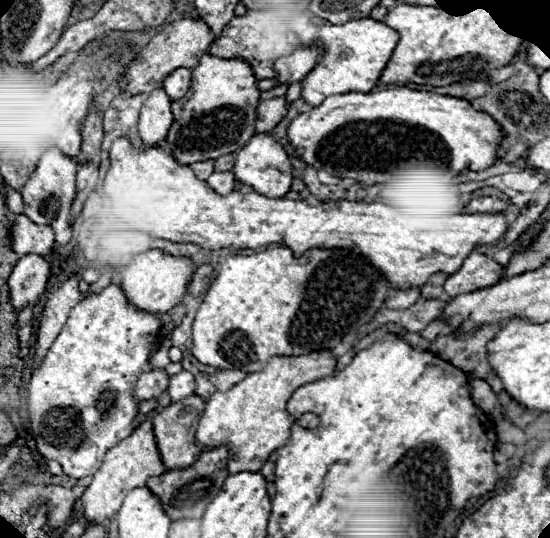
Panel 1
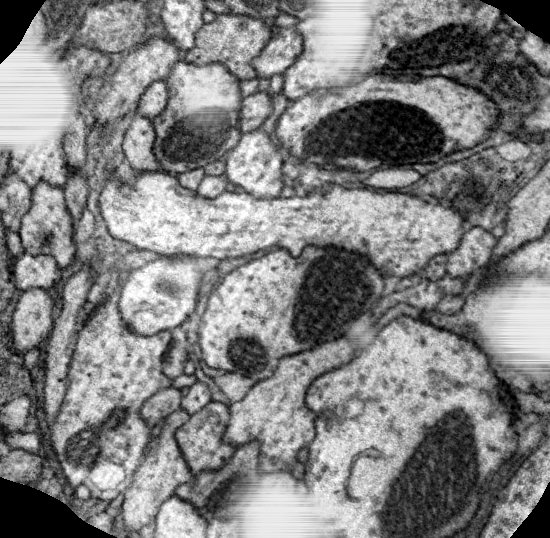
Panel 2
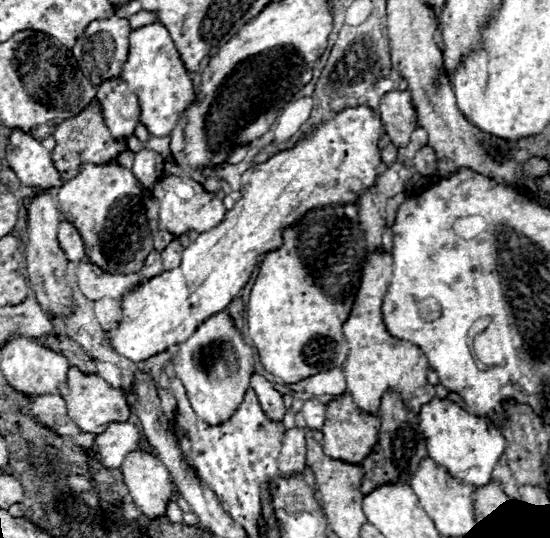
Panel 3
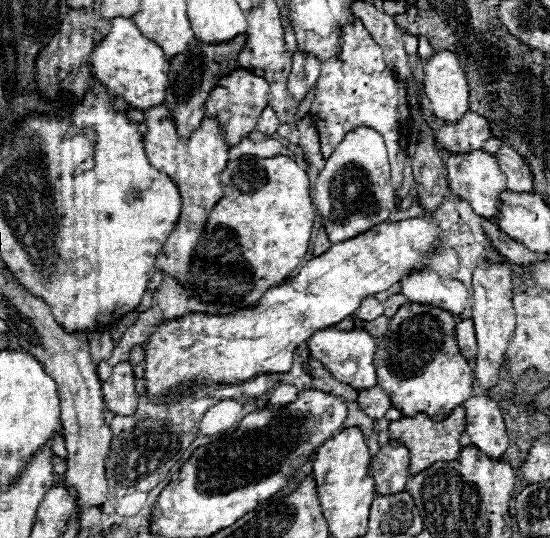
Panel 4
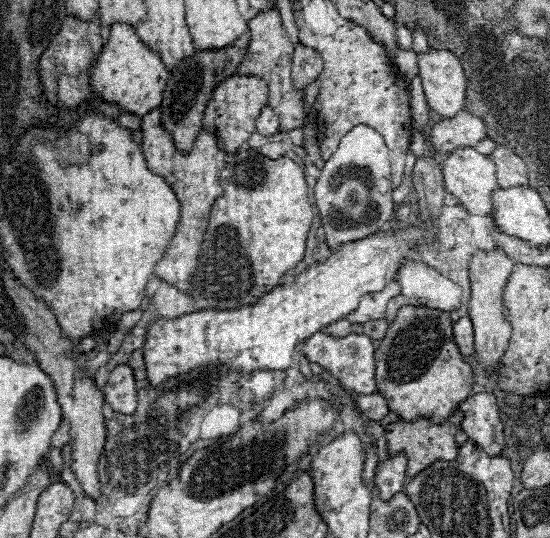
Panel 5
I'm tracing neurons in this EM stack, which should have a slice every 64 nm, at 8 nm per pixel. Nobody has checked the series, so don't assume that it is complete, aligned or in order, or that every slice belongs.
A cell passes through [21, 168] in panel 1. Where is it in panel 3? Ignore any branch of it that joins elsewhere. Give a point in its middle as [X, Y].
[49, 410]

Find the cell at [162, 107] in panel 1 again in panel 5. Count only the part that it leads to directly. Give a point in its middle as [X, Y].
[422, 286]

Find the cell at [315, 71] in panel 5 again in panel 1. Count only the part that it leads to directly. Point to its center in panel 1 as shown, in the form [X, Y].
[150, 386]

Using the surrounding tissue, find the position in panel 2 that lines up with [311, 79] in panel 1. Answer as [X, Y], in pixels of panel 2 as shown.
[286, 76]

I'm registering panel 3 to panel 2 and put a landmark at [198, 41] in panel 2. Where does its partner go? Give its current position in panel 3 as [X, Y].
[57, 167]

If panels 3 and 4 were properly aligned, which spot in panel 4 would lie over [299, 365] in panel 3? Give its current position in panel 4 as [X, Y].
[273, 170]

